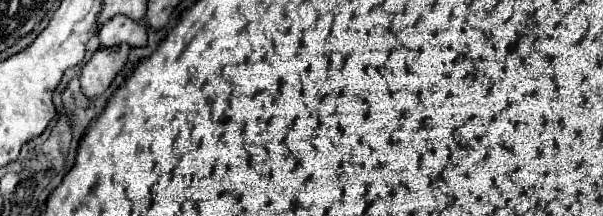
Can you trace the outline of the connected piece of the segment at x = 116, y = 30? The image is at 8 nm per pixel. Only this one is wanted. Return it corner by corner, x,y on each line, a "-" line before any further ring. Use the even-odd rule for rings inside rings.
116,16
112,20
108,20
98,32
98,42
100,48
114,48
120,44
128,44
132,48
140,48
146,46
146,28
140,26
138,22
124,18
124,16

